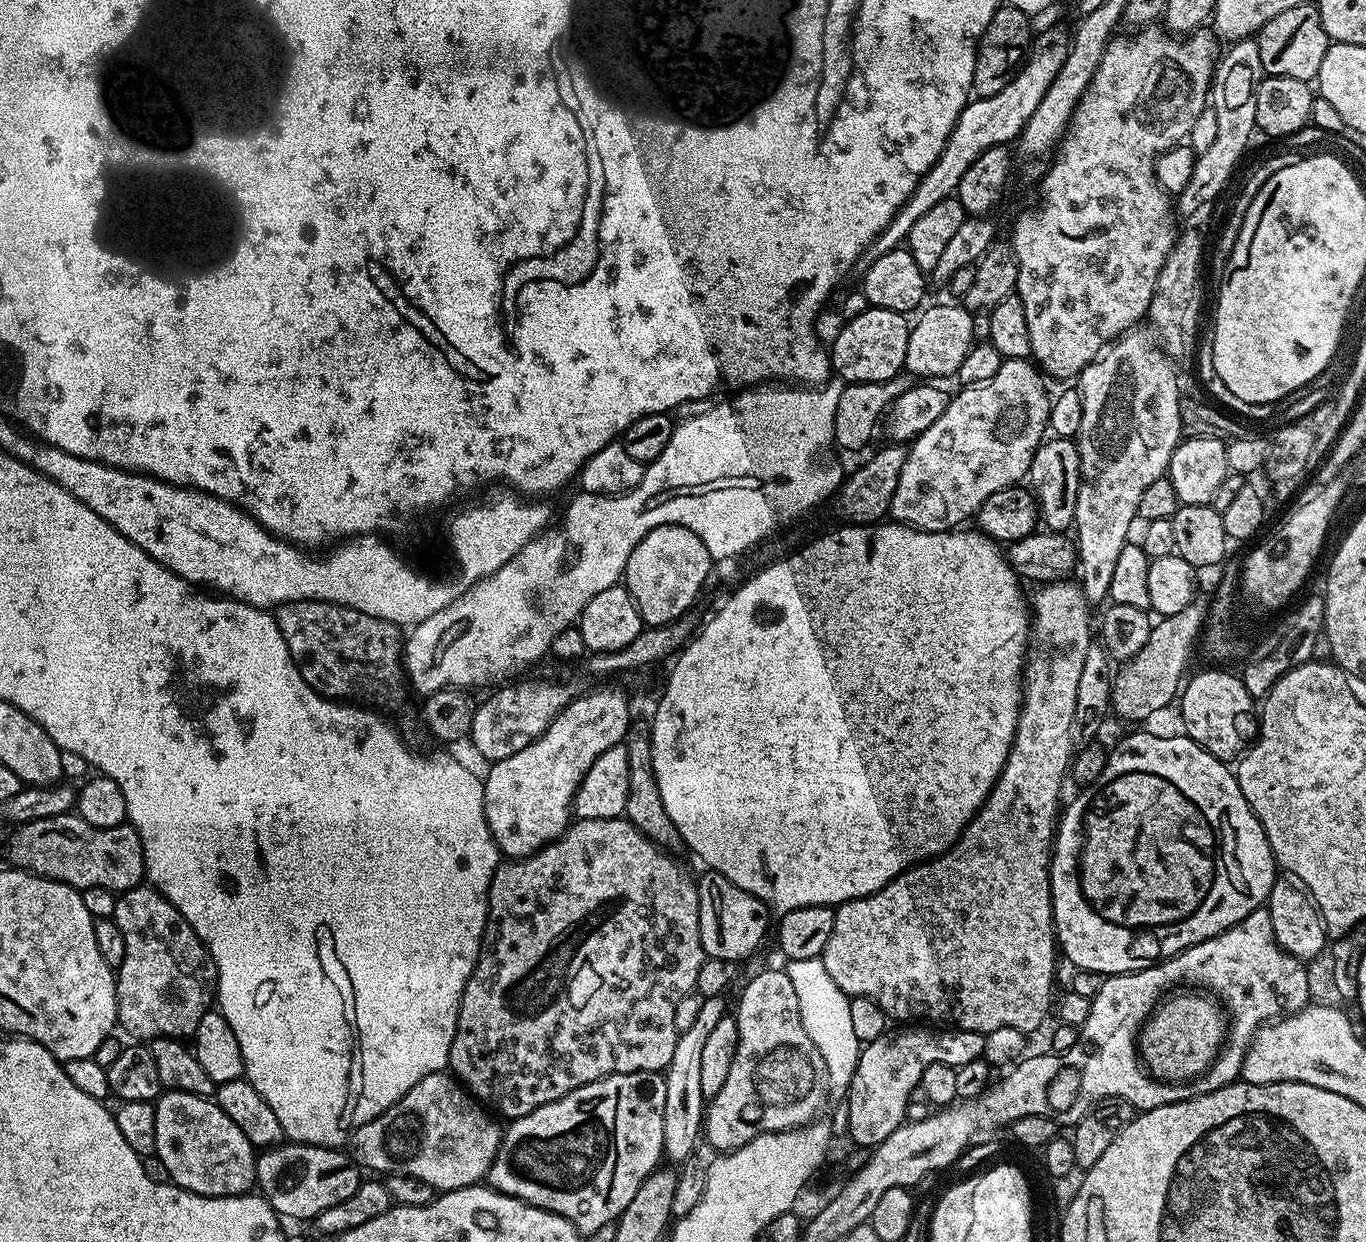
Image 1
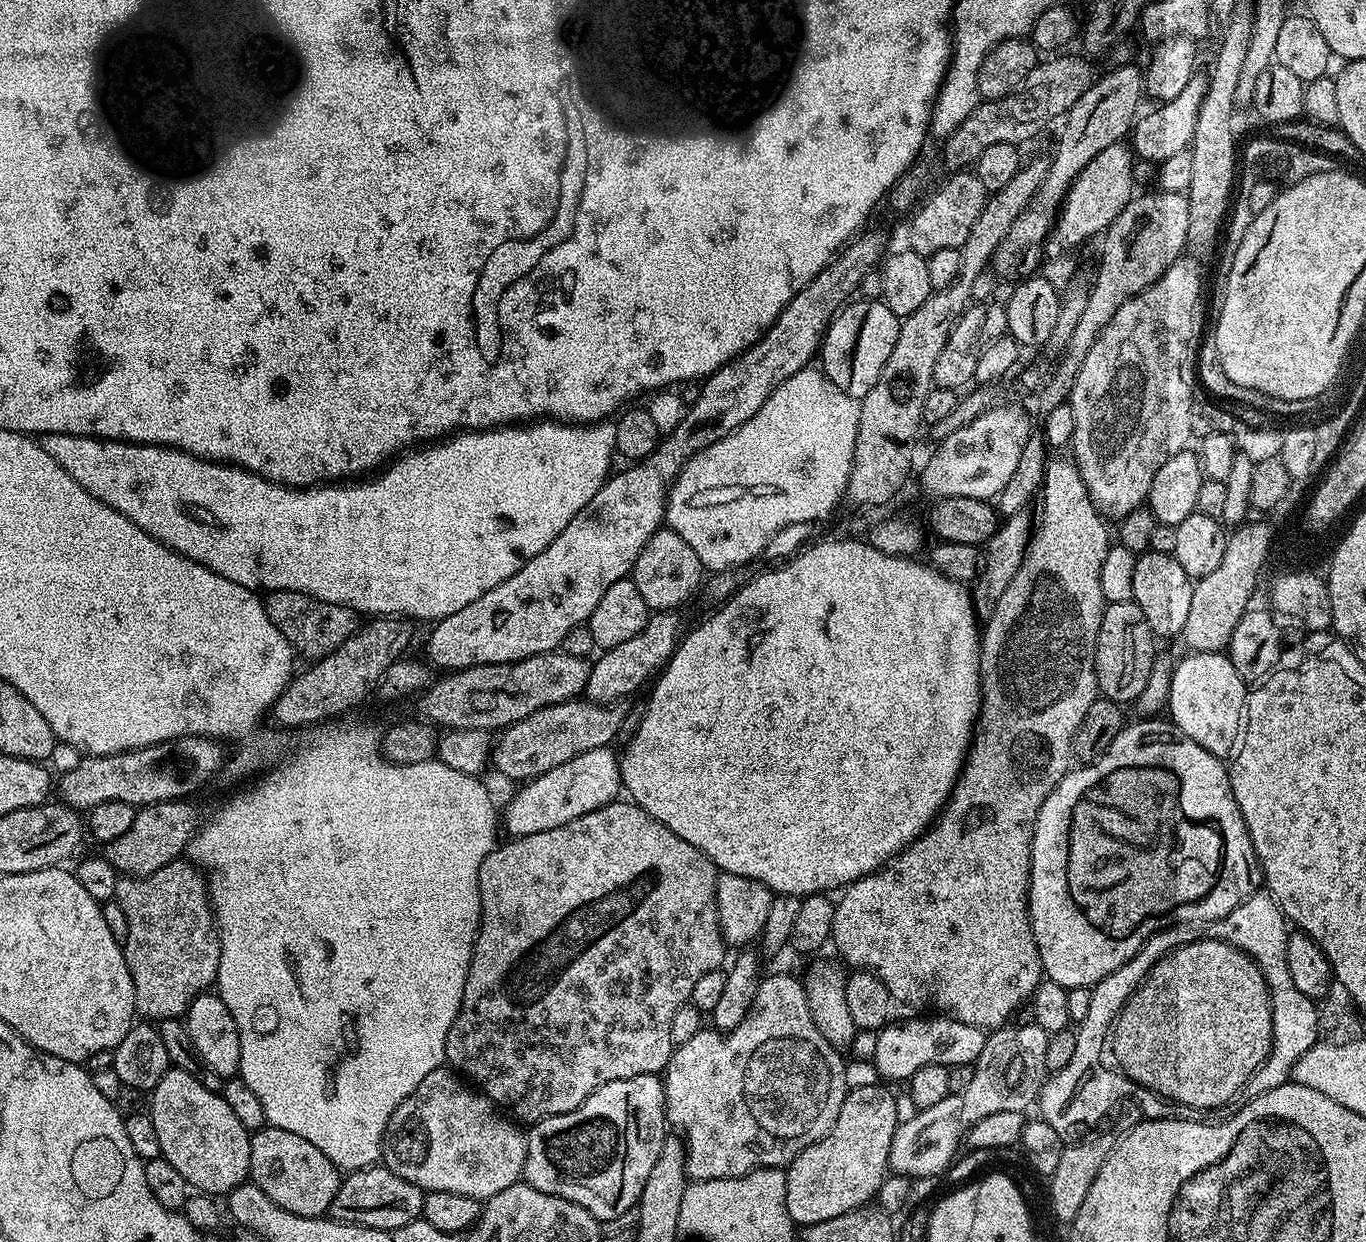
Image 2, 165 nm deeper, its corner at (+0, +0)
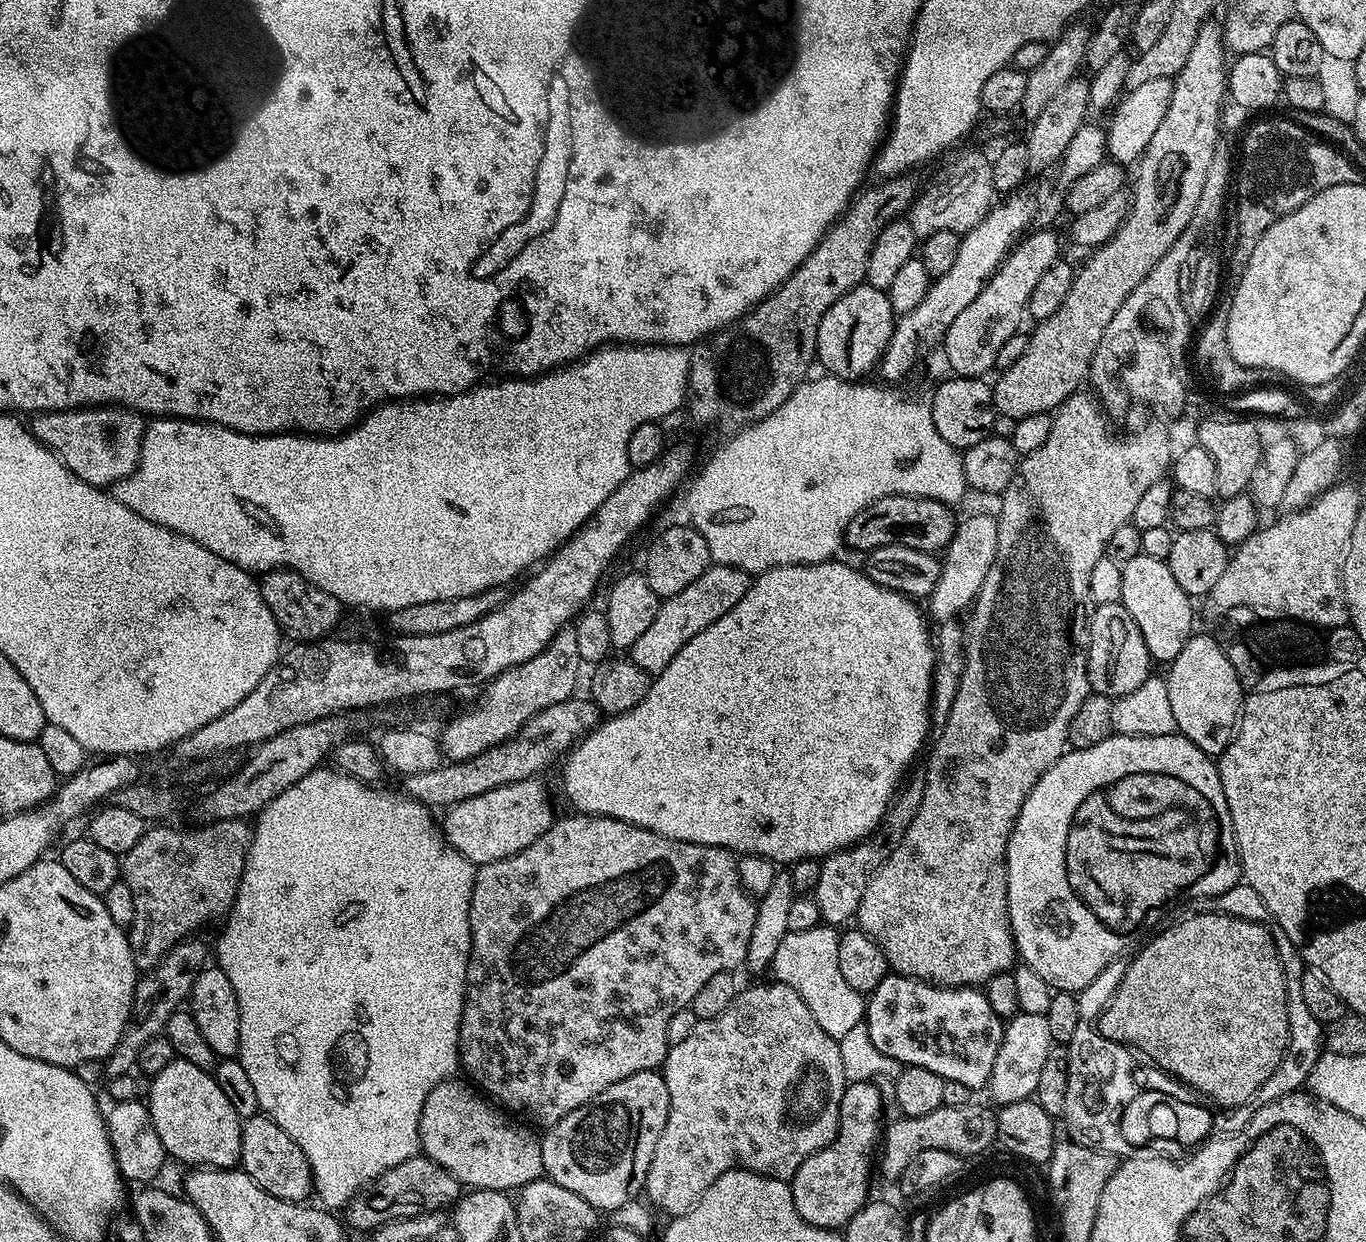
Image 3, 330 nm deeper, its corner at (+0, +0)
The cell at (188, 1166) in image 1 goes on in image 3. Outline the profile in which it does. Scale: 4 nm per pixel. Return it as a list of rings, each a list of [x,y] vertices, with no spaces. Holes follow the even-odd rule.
[[[173,1058],[166,1066],[166,1070],[162,1070],[154,1077],[151,1077],[149,1086],[146,1088],[146,1103],[150,1110],[150,1118],[154,1118],[154,1130],[158,1130],[158,1138],[162,1138],[162,1146],[165,1153],[169,1157],[172,1156],[176,1160],[181,1160],[184,1164],[192,1164],[188,1166],[203,1166],[206,1168],[236,1168],[240,1163],[240,1125],[242,1123],[240,1116],[234,1110],[234,1106],[230,1106],[229,1100],[226,1099],[226,1094],[222,1094],[222,1089],[218,1087],[215,1075],[212,1072],[202,1070],[198,1066],[194,1066],[194,1062],[186,1062],[179,1058]]]

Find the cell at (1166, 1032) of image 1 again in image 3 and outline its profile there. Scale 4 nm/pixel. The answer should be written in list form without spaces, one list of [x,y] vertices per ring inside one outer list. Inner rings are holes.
[[[1211,912],[1210,914],[1194,914],[1180,918],[1177,924],[1169,928],[1161,927],[1156,937],[1137,954],[1128,960],[1128,969],[1114,994],[1114,998],[1108,1003],[1104,1013],[1096,1021],[1096,1030],[1113,1045],[1128,1045],[1141,1052],[1142,1056],[1148,1056],[1152,1063],[1156,1064],[1162,1072],[1168,1072],[1182,1083],[1187,1084],[1193,1093],[1205,1096],[1205,1101],[1213,1100],[1220,1108],[1235,1110],[1248,1104],[1247,1100],[1252,1095],[1259,1093],[1264,1087],[1266,1078],[1278,1070],[1278,1066],[1284,1060],[1284,1051],[1288,1045],[1288,995],[1286,994],[1286,978],[1284,967],[1280,961],[1280,955],[1276,949],[1276,943],[1271,931],[1259,920],[1247,920],[1231,916],[1225,912]]]

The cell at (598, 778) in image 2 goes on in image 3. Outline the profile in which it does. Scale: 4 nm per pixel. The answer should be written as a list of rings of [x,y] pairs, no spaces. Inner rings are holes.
[[[536,778],[519,780],[513,784],[498,786],[494,790],[486,790],[486,794],[478,794],[452,805],[443,813],[444,839],[474,866],[510,858],[526,850],[530,842],[546,834],[548,827],[554,823],[548,792],[538,781]]]

